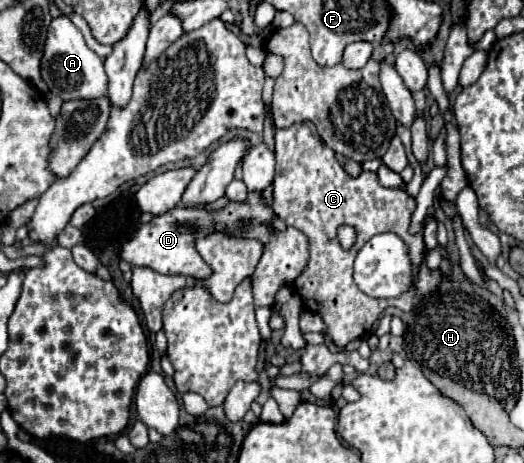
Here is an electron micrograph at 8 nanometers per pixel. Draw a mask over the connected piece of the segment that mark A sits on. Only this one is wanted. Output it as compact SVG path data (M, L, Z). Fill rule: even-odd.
M55 16L47 30L47 40L43 46L41 58L41 78L45 80L47 88L61 96L63 100L77 100L77 98L99 98L107 94L107 74L103 72L103 58L99 58L87 44L79 28L61 16Z

